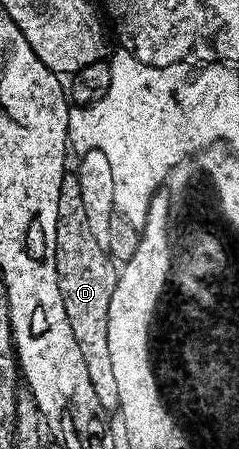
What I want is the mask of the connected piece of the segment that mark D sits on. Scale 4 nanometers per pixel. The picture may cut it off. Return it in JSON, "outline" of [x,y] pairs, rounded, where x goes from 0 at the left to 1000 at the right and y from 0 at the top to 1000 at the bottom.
{"outline":[[[276,385],[247,421],[230,537],[238,615],[264,653],[264,688],[280,688],[280,715],[297,715],[297,742],[314,742],[347,804],[364,804],[364,831],[381,837],[381,857],[397,857],[414,902],[444,918],[485,918],[498,909],[498,855],[481,849],[481,820],[464,813],[464,777],[448,777],[448,715],[498,595],[460,575],[448,552],[397,537],[397,519],[381,519],[347,457],[347,421],[331,421],[331,403],[305,385]]]}

